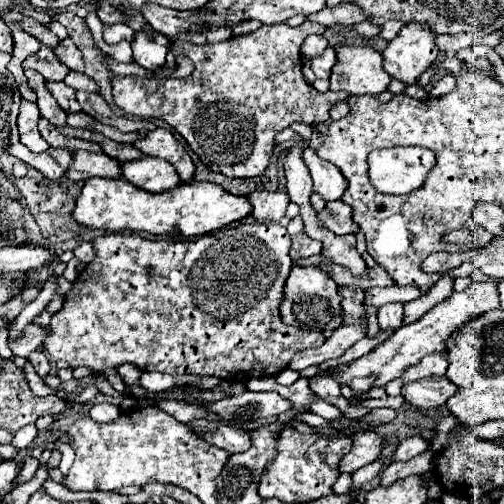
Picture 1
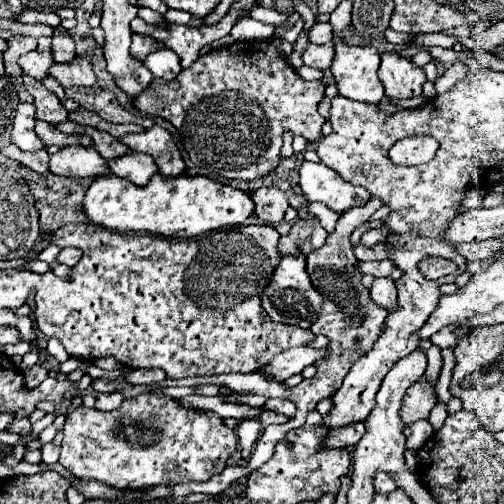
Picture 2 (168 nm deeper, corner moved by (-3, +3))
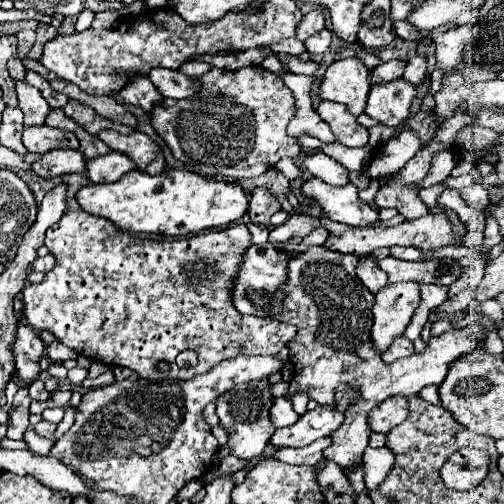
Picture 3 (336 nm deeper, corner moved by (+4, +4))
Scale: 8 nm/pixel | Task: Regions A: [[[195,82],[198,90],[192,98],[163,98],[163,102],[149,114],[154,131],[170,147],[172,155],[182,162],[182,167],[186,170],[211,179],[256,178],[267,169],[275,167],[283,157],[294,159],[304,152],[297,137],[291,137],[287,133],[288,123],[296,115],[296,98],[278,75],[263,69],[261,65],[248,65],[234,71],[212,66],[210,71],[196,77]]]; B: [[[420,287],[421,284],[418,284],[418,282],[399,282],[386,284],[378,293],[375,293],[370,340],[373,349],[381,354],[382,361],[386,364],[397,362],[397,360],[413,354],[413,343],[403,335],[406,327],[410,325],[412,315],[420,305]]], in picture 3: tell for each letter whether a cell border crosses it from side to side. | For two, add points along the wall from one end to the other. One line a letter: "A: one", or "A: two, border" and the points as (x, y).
A: one
B: two, border (403, 336), (396, 337), (391, 345), (381, 354)

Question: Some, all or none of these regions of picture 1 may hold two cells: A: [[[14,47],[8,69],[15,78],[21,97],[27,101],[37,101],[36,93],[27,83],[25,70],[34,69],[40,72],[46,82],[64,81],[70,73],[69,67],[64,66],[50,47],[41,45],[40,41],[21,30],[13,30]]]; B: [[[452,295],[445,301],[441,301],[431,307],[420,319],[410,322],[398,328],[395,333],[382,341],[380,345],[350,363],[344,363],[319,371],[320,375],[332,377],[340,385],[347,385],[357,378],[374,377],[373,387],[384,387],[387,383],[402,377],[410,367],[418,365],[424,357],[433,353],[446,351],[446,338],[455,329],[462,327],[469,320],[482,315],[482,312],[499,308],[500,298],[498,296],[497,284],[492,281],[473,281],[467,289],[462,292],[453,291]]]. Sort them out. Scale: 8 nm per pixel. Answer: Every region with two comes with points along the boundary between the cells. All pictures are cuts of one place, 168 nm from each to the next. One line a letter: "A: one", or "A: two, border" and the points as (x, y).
A: two, border (41, 45), (36, 52), (31, 53), (22, 62), (22, 66), (25, 69)
B: one

